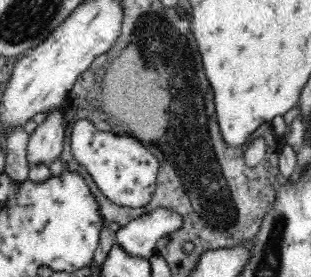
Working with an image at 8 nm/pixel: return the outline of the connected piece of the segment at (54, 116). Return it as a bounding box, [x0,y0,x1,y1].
[25,108,65,170]

